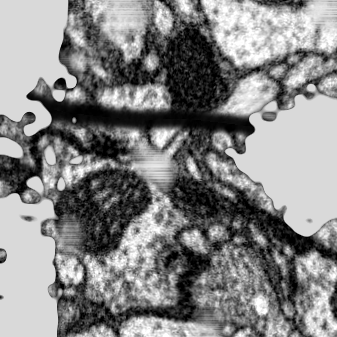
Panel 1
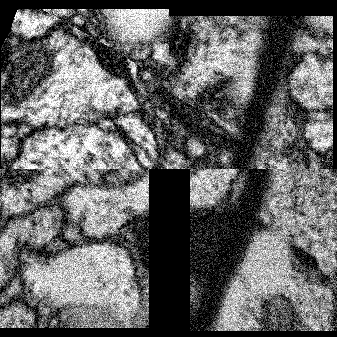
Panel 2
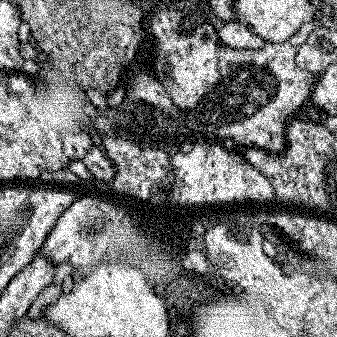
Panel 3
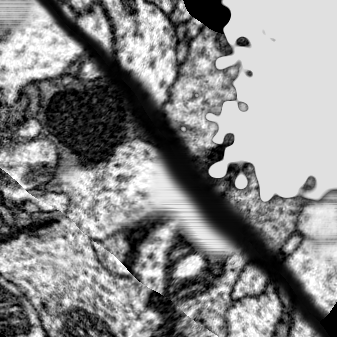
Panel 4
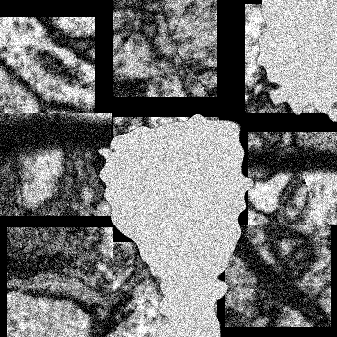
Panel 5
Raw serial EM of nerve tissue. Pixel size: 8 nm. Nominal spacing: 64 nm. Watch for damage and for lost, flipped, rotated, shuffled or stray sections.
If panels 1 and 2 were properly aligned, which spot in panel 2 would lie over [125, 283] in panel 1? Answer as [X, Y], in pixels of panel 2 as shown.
[228, 22]

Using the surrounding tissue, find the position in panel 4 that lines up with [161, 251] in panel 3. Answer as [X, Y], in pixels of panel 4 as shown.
[60, 100]

